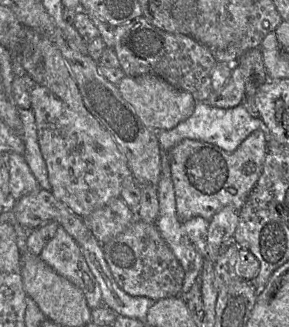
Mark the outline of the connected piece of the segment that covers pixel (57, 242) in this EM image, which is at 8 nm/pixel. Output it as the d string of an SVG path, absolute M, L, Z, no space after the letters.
M59 225L51 239L45 240L39 257L82 290L91 310L104 305L100 285L89 269L80 245L62 226Z

